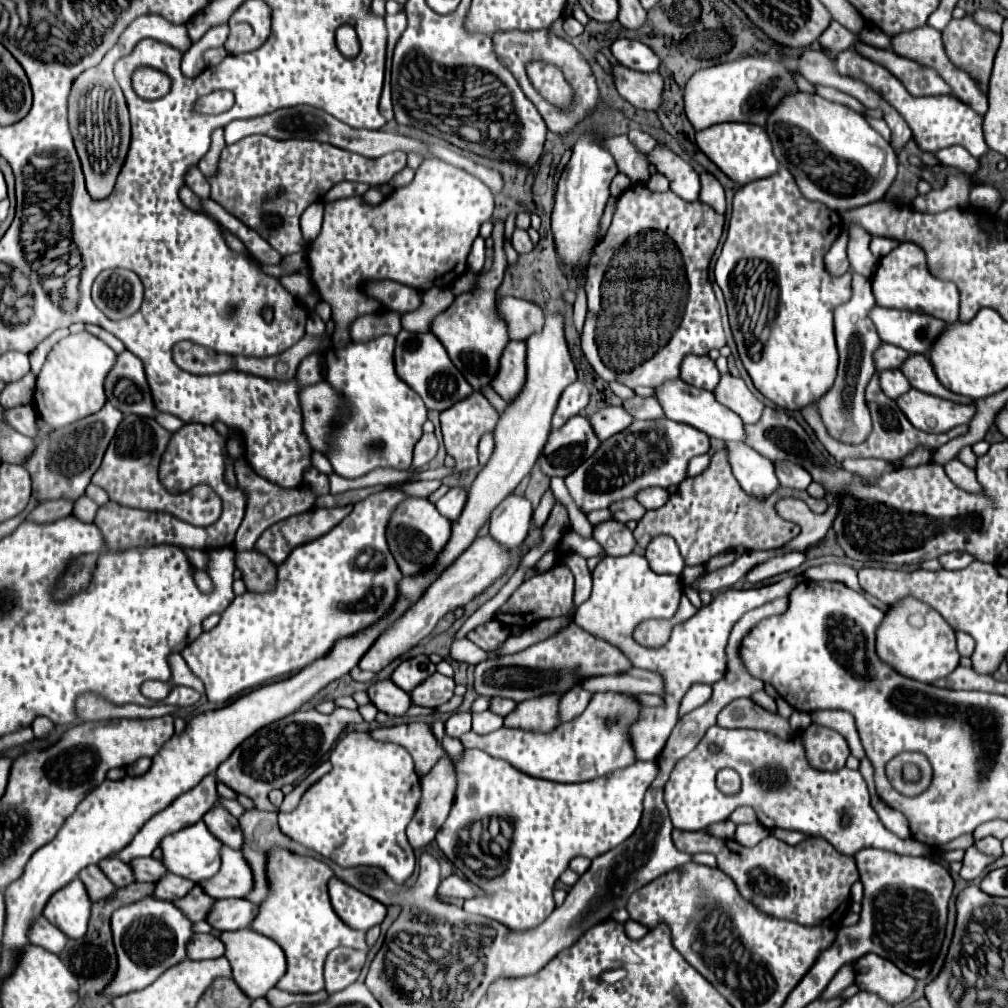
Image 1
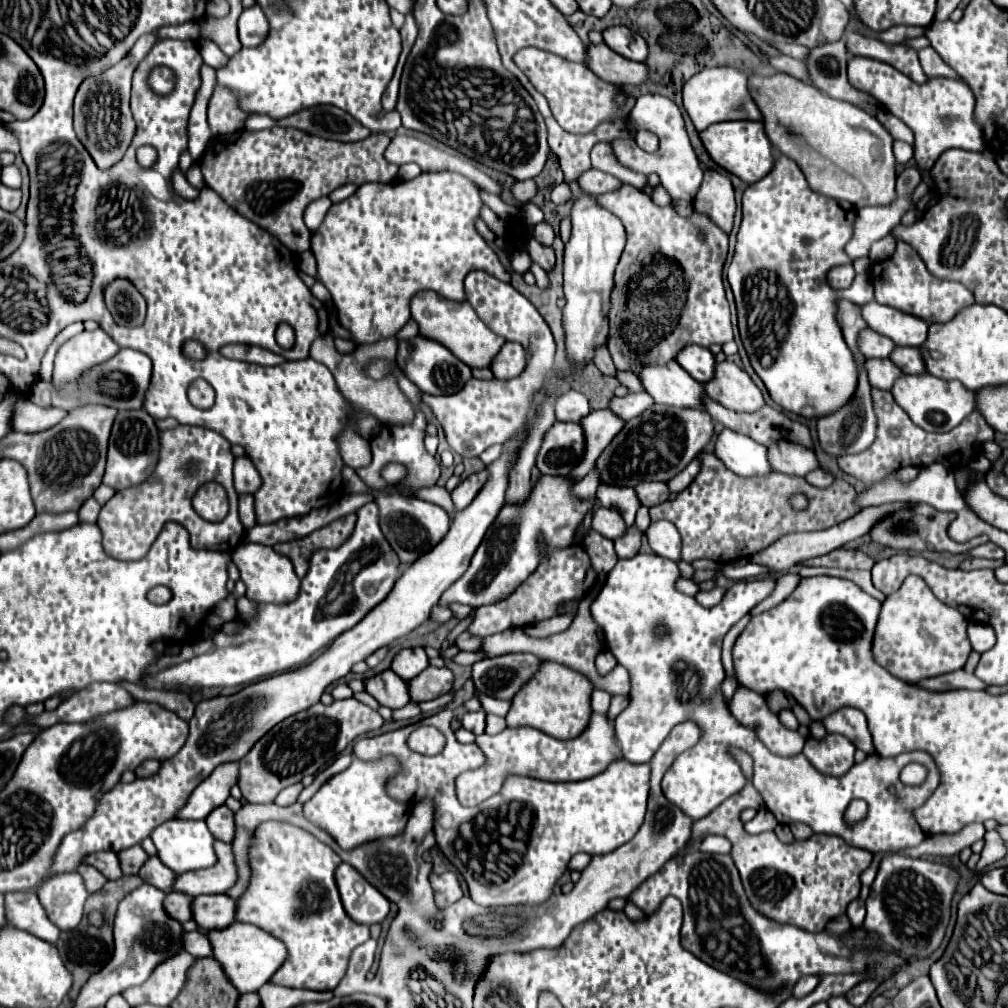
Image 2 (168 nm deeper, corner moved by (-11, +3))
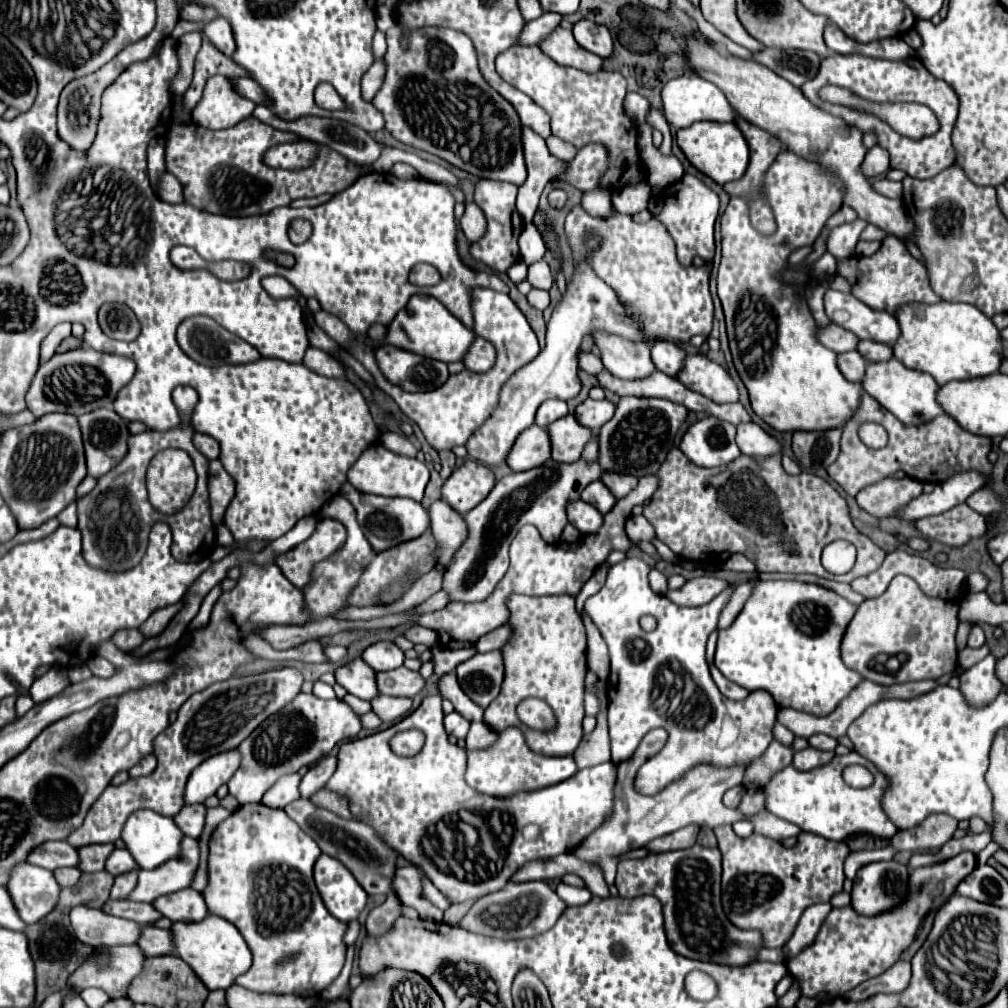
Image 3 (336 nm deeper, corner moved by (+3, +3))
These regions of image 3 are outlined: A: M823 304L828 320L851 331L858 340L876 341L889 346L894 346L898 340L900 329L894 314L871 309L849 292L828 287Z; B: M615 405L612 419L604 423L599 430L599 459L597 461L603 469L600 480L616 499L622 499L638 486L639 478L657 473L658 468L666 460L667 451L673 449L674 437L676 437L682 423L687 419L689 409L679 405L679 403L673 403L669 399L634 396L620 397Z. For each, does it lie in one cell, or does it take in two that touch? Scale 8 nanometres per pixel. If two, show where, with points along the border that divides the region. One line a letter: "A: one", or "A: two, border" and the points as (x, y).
A: one
B: two, border (603, 471), (614, 470), (639, 477)

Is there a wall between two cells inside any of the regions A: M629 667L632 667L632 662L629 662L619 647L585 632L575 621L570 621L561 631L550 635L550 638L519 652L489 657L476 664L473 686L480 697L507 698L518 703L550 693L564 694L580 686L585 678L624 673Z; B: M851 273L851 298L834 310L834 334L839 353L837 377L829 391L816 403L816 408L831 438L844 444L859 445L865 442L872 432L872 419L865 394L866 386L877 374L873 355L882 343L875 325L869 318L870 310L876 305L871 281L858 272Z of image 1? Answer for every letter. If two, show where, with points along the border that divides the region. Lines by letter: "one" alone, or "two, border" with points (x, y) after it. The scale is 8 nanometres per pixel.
A: one
B: one

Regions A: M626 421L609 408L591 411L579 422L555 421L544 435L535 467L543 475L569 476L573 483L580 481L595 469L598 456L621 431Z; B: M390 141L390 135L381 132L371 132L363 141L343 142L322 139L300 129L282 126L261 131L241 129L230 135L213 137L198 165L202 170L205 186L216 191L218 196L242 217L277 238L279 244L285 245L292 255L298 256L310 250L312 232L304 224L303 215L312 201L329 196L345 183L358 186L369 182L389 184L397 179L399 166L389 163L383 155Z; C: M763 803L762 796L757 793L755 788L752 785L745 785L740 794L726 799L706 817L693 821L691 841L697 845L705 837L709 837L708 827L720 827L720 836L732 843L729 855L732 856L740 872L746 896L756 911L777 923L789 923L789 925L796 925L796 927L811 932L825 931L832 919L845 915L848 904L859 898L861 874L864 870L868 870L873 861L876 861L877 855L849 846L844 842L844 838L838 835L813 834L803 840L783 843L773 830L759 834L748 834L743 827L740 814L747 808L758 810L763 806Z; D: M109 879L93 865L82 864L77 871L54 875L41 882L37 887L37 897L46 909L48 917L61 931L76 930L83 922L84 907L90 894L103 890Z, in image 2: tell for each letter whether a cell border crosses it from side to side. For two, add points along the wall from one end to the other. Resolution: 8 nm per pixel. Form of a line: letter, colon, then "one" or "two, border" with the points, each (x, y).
A: two, border (579, 422), (586, 437), (586, 451), (583, 459), (569, 475)
B: one
C: one
D: two, border (76, 872), (83, 879), (86, 888), (91, 893)

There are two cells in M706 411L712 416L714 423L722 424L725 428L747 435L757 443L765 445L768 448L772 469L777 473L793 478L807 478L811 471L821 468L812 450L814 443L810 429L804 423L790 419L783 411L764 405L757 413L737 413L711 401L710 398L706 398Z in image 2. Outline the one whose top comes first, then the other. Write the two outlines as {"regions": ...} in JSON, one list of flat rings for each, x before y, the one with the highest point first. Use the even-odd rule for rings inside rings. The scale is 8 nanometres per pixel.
{"regions":[[[706,398,706,411,712,416,714,423,722,424,734,432,747,435,747,437,751,437,752,440,765,445,767,448,779,442,797,443,797,446,807,447,809,450,814,447,810,429,804,423,790,419,783,411,778,411,770,405,764,405,757,413,737,413,731,409,726,409,715,401,711,401,710,398]],[[779,442,768,452,773,471,793,478,807,478,811,471,821,468,814,451,797,443]]]}

